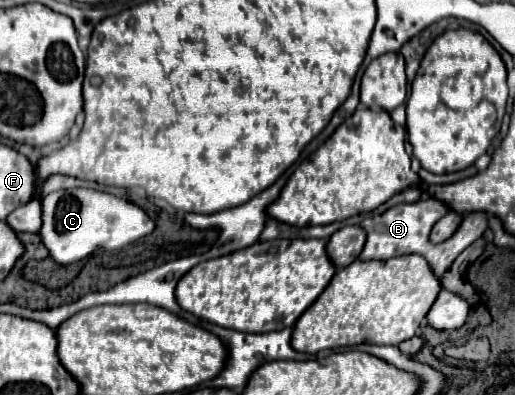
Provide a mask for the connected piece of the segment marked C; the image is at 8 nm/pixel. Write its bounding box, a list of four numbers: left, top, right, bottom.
[38,189,154,265]

